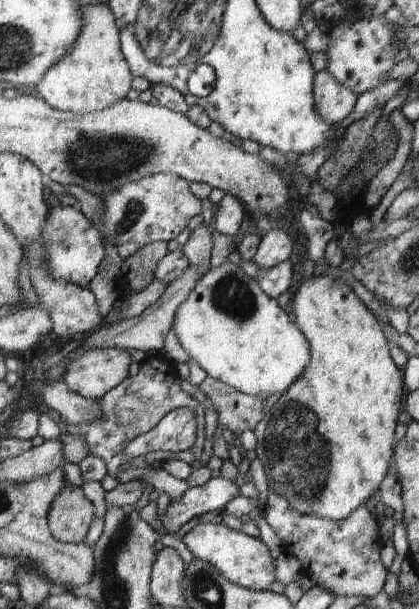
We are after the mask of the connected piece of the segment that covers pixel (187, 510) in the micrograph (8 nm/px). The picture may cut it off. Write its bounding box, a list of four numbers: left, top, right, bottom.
[159,476,240,534]

